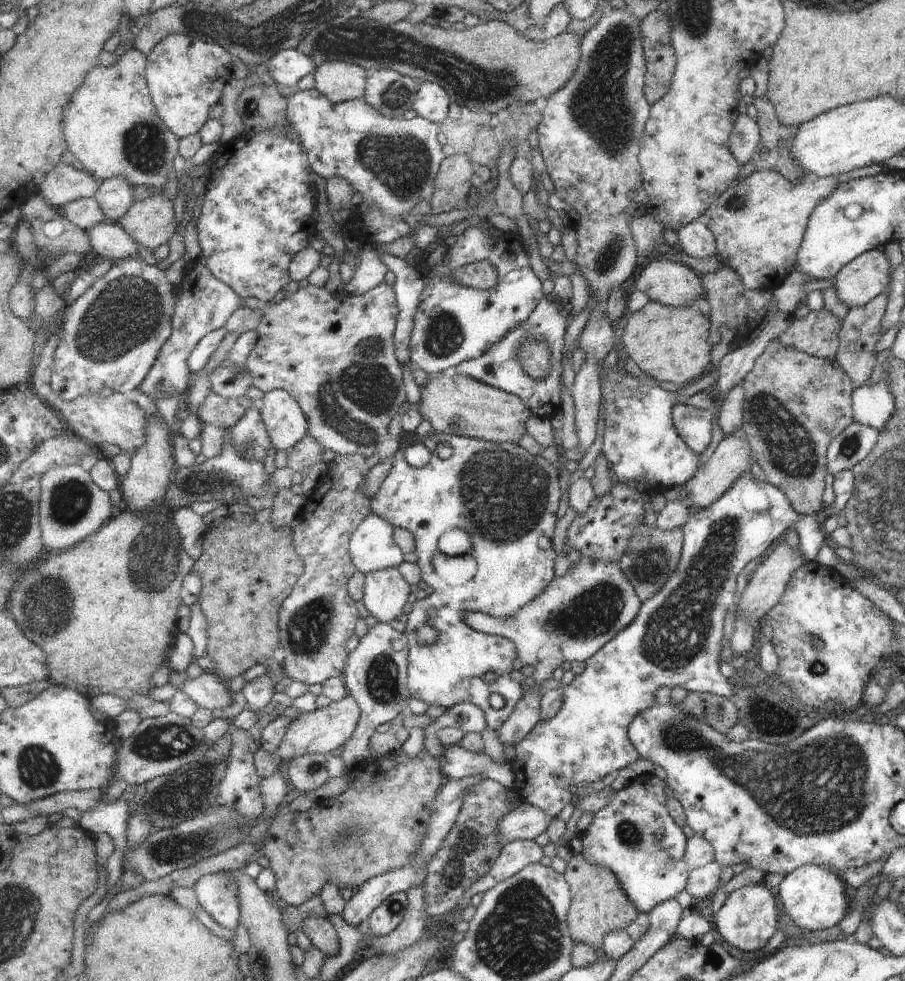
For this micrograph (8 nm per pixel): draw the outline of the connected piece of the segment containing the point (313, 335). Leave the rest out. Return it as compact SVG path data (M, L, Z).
M384 282L374 290L370 290L362 296L354 296L348 292L330 292L324 286L314 286L314 284L304 284L296 287L295 293L290 298L285 298L276 304L262 304L264 318L262 324L258 328L260 332L259 344L256 344L254 352L250 356L247 363L249 370L255 374L255 386L265 394L276 389L286 390L296 398L298 404L303 408L308 421L311 422L311 435L318 440L322 447L330 449L339 455L344 456L369 456L376 455L378 458L388 460L394 458L402 448L402 443L398 440L398 436L392 434L392 420L396 420L396 416L400 415L400 408L404 408L404 404L408 404L408 394L406 393L406 382L404 382L404 370L402 370L402 362L396 351L397 326L399 324L400 308L396 295L395 287Z

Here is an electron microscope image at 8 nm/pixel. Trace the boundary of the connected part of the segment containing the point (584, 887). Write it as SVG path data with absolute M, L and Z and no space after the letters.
M578 854L574 855L569 862L565 876L568 878L574 894L569 924L575 942L588 944L596 950L604 949L604 942L606 942L604 938L610 932L626 929L640 917L640 908L636 908L636 902L630 900L618 874L612 872L610 868L592 864L588 860L588 856Z

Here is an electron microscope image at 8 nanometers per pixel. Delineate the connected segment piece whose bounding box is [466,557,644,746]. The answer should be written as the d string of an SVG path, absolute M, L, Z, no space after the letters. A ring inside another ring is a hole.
M582 557L578 564L572 566L564 576L558 576L552 580L548 590L538 596L534 602L524 606L520 612L516 612L509 618L490 617L484 612L468 612L466 621L472 624L479 632L489 633L508 637L516 642L520 659L526 664L526 670L534 678L532 686L527 682L526 694L520 700L516 710L502 730L502 744L514 744L518 746L522 740L526 740L534 728L542 722L543 698L548 692L544 682L553 678L554 671L566 664L566 662L587 662L596 654L599 654L612 640L618 638L620 632L624 632L628 626L632 626L643 611L643 601L640 599L636 588L632 585L630 578L624 574L621 562L608 562L608 560L598 560L598 558Z

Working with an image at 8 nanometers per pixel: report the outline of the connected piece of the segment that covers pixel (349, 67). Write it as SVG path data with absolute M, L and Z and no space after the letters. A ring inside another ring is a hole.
M345 61L326 62L317 68L316 88L333 103L364 99L370 72L358 64Z

